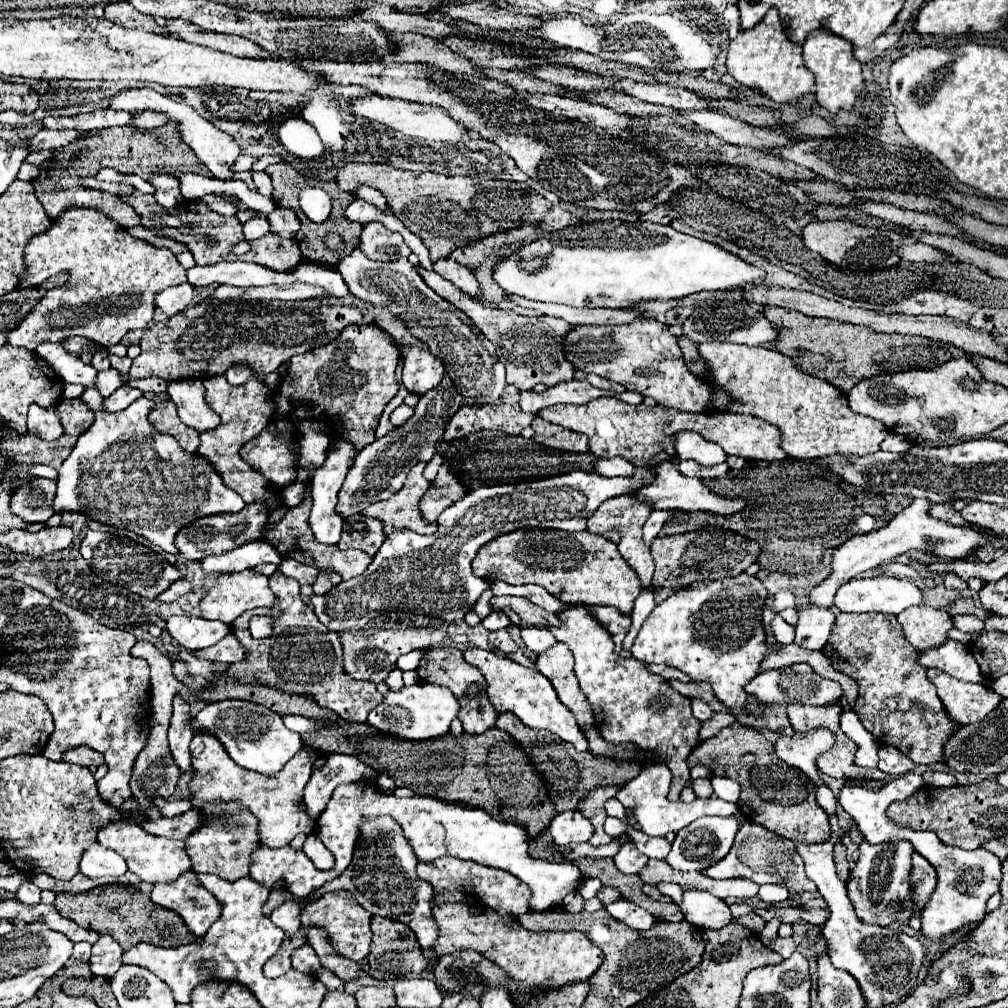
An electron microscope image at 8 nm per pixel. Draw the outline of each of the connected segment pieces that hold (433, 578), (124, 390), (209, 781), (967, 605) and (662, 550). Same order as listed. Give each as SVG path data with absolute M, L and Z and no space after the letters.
M637 467L629 479L609 479L597 473L573 471L541 481L477 487L439 515L437 533L419 535L411 529L397 529L391 533L361 577L343 581L321 597L313 595L313 611L327 629L337 633L363 629L371 619L389 611L429 615L445 619L447 623L459 621L475 607L475 601L489 587L485 579L471 573L471 561L483 545L523 527L583 531L587 517L605 499L637 491L643 479L649 485L651 475L653 471L645 467Z
M123 385L123 387L119 387L117 391L113 391L111 397L105 399L105 409L107 409L107 411L121 411L121 409L125 409L129 403L133 403L135 399L139 399L141 395L143 395L141 389L135 389L135 387L131 387L131 385Z
M199 731L199 733L195 733L195 737L191 741L191 763L193 763L193 769L197 771L197 775L192 775L189 784L192 805L198 808L205 801L213 801L217 797L219 799L237 799L243 805L247 805L251 809L251 813L259 819L261 843L271 849L285 847L293 841L295 835L299 835L299 833L307 835L313 831L315 823L309 821L307 813L303 811L303 789L305 789L305 783L313 769L311 761L317 757L317 753L319 753L317 749L303 745L299 749L299 753L295 753L291 757L289 765L285 765L287 769L281 775L261 777L255 771L237 767L235 761L229 759L227 749L215 735Z
M959 597L955 599L949 609L947 609L951 615L973 615L973 617L979 617L979 619L987 619L989 617L989 611L981 609L975 605L975 601L971 597Z
M707 527L701 531L689 531L671 537L657 537L651 545L651 553L655 559L655 575L651 581L651 591L655 595L655 603L665 601L675 591L707 579L725 579L743 573L751 563L755 563L761 555L761 547L757 541L747 539L739 533Z

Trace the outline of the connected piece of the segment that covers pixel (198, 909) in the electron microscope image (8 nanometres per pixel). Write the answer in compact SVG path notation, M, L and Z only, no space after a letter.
M193 871L183 873L169 885L155 885L151 899L157 905L177 913L195 937L203 937L207 929L217 921L221 911L217 899L201 885L197 885Z

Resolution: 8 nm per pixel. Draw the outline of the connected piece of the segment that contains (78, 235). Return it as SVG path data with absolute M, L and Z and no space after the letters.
M67 209L59 219L53 221L53 225L33 237L33 241L25 249L25 263L27 263L27 277L21 281L19 287L31 287L31 283L43 283L47 277L65 271L69 275L67 283L59 289L51 289L33 309L25 321L9 333L9 345L23 347L33 351L39 343L51 341L61 343L65 337L81 335L87 339L93 339L105 347L115 345L121 341L125 333L131 329L145 329L155 311L155 297L167 287L181 285L187 281L187 271L181 267L177 257L167 249L157 249L133 235L129 235L127 229L121 229L121 225L113 223L107 215L101 215L95 209Z

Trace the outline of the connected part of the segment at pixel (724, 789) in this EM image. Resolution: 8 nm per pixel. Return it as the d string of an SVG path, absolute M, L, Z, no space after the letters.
M715 777L715 779L711 779L711 783L713 783L713 789L715 789L717 797L721 797L723 801L729 801L729 803L737 803L737 799L739 799L739 785L735 781Z

